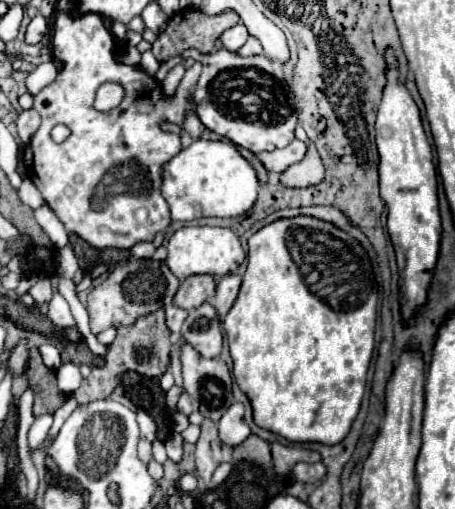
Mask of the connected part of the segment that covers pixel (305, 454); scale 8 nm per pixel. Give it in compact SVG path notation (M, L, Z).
M279 442L271 444L271 454L273 454L273 468L277 474L291 474L293 466L299 462L319 462L321 460L319 452L315 450L283 446Z

